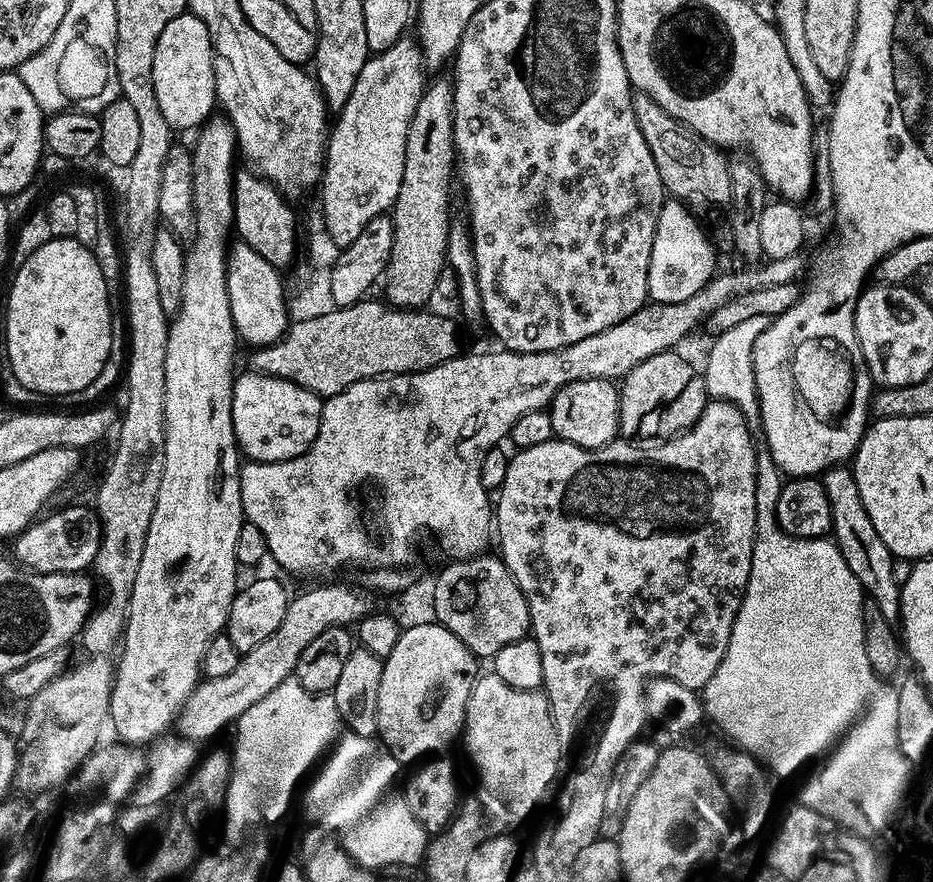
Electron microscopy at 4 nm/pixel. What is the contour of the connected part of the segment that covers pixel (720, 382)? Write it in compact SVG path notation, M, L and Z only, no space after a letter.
M766 316L752 317L739 322L720 336L711 341L712 349L704 360L704 386L708 390L709 397L717 400L725 400L734 405L749 422L760 419L760 403L756 397L756 383L754 382L754 366L752 365L752 347L758 342L758 334L766 330L770 320Z

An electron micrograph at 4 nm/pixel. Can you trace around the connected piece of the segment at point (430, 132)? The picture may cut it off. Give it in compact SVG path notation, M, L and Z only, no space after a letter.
M447 75L427 81L418 106L414 106L414 118L410 118L410 130L406 130L406 166L402 166L402 186L398 198L392 203L390 217L393 224L393 248L388 268L382 277L383 299L391 307L403 310L420 310L428 299L436 296L438 274L446 266L447 242L450 218L448 218L448 183L453 183L457 167L454 146L454 90Z

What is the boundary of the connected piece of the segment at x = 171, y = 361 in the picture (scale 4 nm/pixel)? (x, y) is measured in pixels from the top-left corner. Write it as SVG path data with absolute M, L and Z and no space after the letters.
M223 114L209 116L195 136L196 144L193 143L191 149L196 226L190 237L192 249L189 247L184 253L182 306L171 321L166 342L166 458L162 486L158 486L158 502L154 502L146 550L142 550L142 566L138 566L138 578L134 578L134 590L130 594L108 711L111 727L116 727L120 735L117 737L133 746L147 746L165 735L175 725L186 698L190 698L200 683L206 650L214 637L225 631L230 606L238 591L234 542L238 539L238 530L246 523L240 493L242 453L232 421L232 367L236 364L238 337L226 286L228 235L231 237L234 232L232 178L237 167L238 145L234 126Z

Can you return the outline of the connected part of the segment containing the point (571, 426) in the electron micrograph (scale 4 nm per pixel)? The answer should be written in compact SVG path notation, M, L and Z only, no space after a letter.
M611 380L570 382L554 394L550 405L552 430L559 439L583 448L601 448L617 439L620 431L620 393Z

